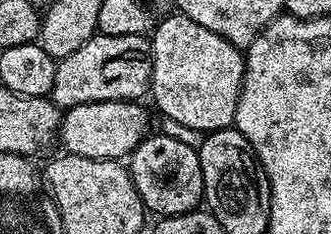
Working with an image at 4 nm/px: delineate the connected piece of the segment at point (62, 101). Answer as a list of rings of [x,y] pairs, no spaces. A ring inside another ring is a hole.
[[[95,34],[77,53],[58,60],[55,65],[50,100],[60,109],[93,101],[139,101],[151,86],[151,45],[147,35],[109,37]]]

